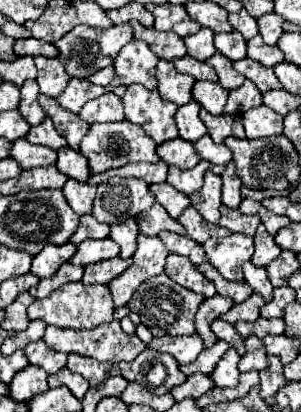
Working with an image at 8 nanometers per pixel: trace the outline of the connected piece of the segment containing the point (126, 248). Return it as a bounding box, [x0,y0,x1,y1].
[109,218,139,258]

